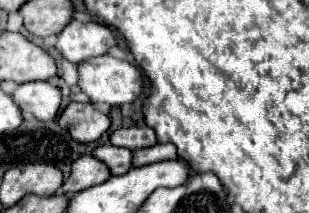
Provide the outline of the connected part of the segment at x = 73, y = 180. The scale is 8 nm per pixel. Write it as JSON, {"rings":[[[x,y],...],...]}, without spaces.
{"rings":[[[82,155],[72,163],[72,171],[70,177],[66,179],[66,183],[62,185],[64,193],[76,193],[82,189],[88,189],[92,185],[104,183],[110,177],[108,167],[104,167],[100,161],[96,161],[96,157],[92,155]]]}

